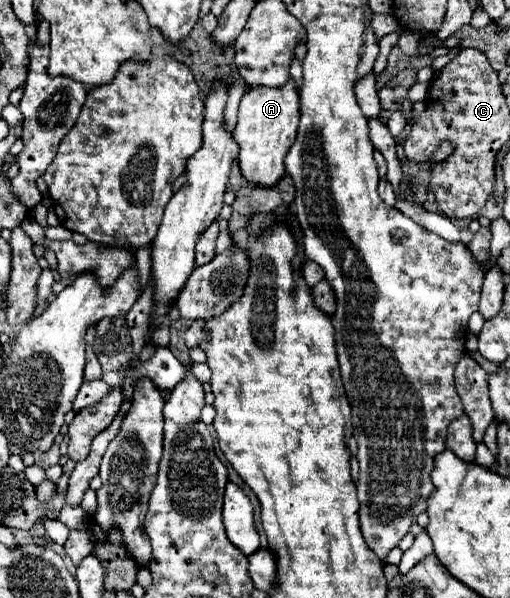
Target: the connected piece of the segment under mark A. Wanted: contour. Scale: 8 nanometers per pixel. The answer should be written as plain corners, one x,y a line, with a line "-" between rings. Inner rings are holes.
293,80
283,88
253,88
243,94
239,104
239,122
233,130
233,138
239,144
237,164
247,182
271,188
285,174
285,154
293,146
299,124
299,92

